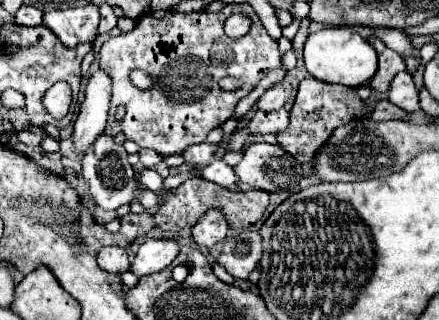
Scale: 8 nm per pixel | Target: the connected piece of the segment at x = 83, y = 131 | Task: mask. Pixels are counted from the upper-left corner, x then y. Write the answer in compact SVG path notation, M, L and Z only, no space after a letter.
M95 70L85 88L85 100L81 102L79 116L73 124L73 142L83 156L85 144L93 144L97 136L105 130L107 112L111 100L111 78L105 70Z

